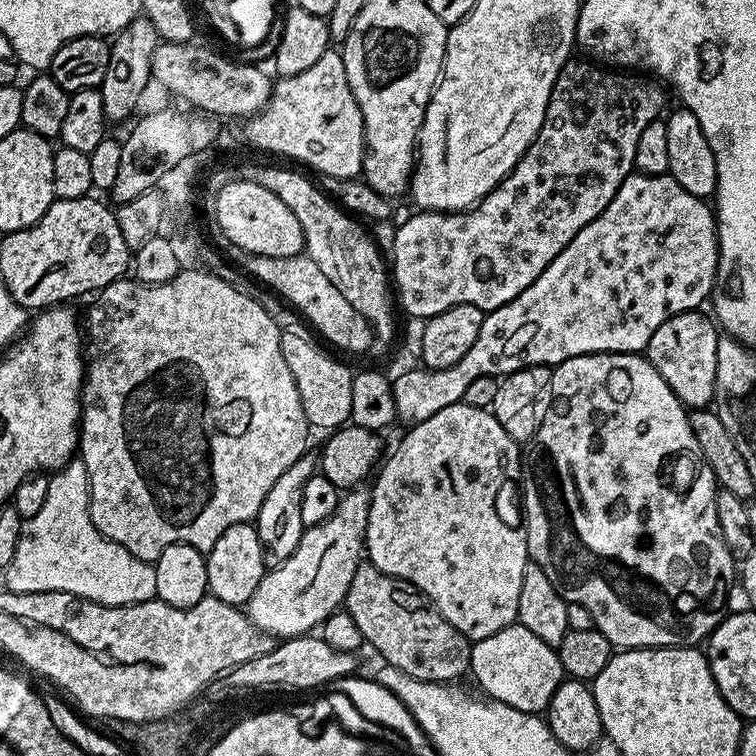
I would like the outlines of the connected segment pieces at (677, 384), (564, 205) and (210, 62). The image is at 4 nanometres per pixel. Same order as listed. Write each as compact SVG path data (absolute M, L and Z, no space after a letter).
M703 311L683 312L672 316L650 338L646 358L666 378L670 390L689 410L708 408L716 395L716 371L718 370L718 342L721 333L711 315L703 316Z
M569 59L568 63L562 66L562 70L554 82L554 90L550 94L546 118L538 130L536 141L528 147L526 154L522 154L522 158L516 163L514 170L510 170L510 174L497 188L490 190L490 194L486 194L480 199L479 204L465 208L462 212L425 212L420 210L415 213L417 216L410 217L404 225L401 223L397 227L394 238L394 254L390 257L390 272L394 277L394 292L398 297L399 307L401 304L410 315L431 318L459 304L478 306L487 314L493 312L498 306L518 298L518 294L522 294L522 290L526 290L526 286L530 286L530 282L534 282L534 278L538 278L538 274L542 274L542 270L546 270L546 266L550 266L550 262L554 262L554 258L558 258L558 254L562 254L562 250L566 250L566 246L578 234L578 230L582 230L587 224L594 222L594 218L598 218L598 214L602 214L602 210L606 210L606 206L610 206L614 194L620 188L620 183L633 171L638 142L649 131L648 123L659 114L660 107L664 104L664 92L659 88L661 85L652 78L639 80L636 77L639 75L621 75L619 71L597 66L587 59L584 59L585 61L576 59Z
M197 42L157 43L152 55L152 80L160 83L172 96L193 104L193 109L216 116L244 116L251 118L267 106L272 93L273 77L252 64L227 60Z

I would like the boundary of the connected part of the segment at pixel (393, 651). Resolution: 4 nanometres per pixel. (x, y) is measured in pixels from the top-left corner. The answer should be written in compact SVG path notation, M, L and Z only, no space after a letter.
M361 562L354 570L343 607L361 631L363 643L402 674L431 684L448 684L469 671L472 644L468 637L450 626L414 585L378 570L371 562Z

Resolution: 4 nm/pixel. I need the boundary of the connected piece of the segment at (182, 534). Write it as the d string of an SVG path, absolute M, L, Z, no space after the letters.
M185 267L170 282L161 284L142 284L135 278L115 280L100 289L88 312L86 352L90 359L86 364L84 389L80 392L78 458L86 466L90 482L90 518L103 536L143 560L154 562L166 546L175 544L194 546L194 550L206 554L230 526L255 521L274 482L309 451L310 425L302 410L302 398L298 398L298 386L294 386L294 374L290 374L290 366L282 358L282 329L274 324L255 295L247 296L239 290L237 285L228 284L210 271Z

